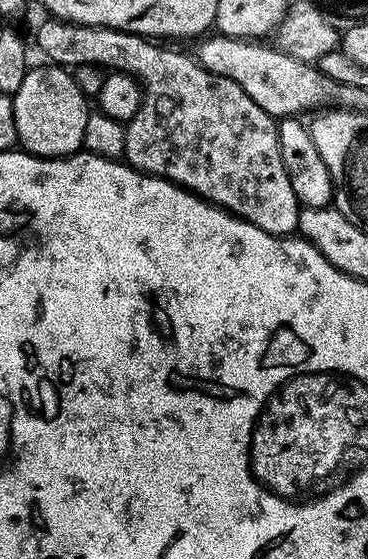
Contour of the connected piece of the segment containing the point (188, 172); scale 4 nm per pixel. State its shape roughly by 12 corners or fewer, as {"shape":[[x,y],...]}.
{"shape":[[47,16],[38,49],[142,86],[124,160],[277,237],[278,121],[149,37]]}

